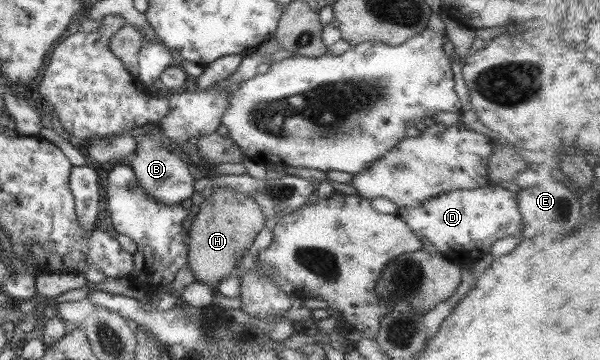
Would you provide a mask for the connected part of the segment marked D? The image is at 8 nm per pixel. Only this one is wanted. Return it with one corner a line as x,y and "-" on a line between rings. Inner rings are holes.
488,184
472,190
451,190
429,198
416,208
398,207
400,217
420,239
428,240
449,260
467,265
488,253
490,246
511,234
522,234
517,193

